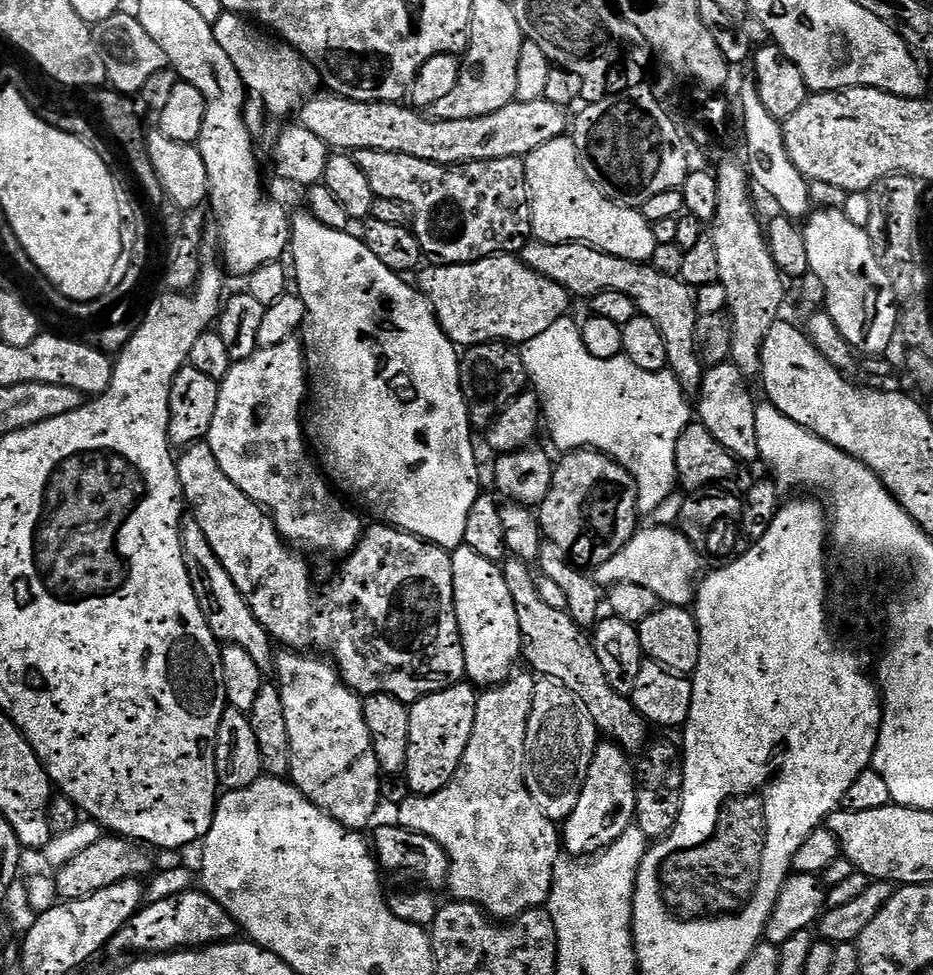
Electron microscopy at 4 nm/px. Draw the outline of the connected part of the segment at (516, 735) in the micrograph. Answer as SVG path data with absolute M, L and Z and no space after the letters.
M523 671L477 695L474 730L454 778L450 778L445 788L429 796L405 795L395 816L406 830L426 834L446 850L450 858L447 891L452 892L451 899L477 904L489 917L500 922L515 920L526 910L547 905L554 865L562 856L562 832L557 821L546 818L546 814L538 810L538 802L534 802L524 781L526 730L537 677L531 671Z

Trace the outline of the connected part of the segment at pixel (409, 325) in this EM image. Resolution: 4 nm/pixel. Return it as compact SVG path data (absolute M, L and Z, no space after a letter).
M301 210L297 216L295 213L290 223L290 257L292 256L293 262L296 263L294 284L295 287L296 284L300 287L298 295L304 302L305 313L310 317L302 336L302 347L306 353L306 375L310 381L310 403L306 408L306 440L314 449L318 460L320 455L319 463L322 465L323 475L345 497L353 496L358 503L365 504L369 514L376 516L372 518L377 521L399 528L402 532L409 532L411 536L427 540L428 543L436 544L445 550L461 547L466 534L466 517L470 515L470 506L474 506L474 502L482 495L482 488L480 468L476 465L476 452L472 449L474 429L472 421L468 419L468 407L460 385L460 356L457 345L452 343L451 338L436 321L436 315L432 313L428 300L413 285L412 289L404 281L407 279L401 273L390 270L390 266L378 262L374 250L367 248L359 235L351 236L351 231L339 232L330 226L322 226L322 222L314 219L312 213L307 210Z

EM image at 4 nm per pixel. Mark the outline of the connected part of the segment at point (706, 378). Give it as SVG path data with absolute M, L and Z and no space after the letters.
M731 362L723 364L713 364L703 373L700 381L700 412L698 408L698 423L706 426L726 450L739 460L741 465L757 463L760 460L758 450L758 426L756 425L756 410L758 400L752 397L752 392L748 389L749 377L744 376Z

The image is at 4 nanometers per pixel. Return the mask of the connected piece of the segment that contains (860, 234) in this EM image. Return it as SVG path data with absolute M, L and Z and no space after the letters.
M816 208L807 217L803 230L806 238L806 258L810 258L810 271L822 282L826 311L834 326L838 326L842 338L846 338L848 345L857 353L865 352L865 357L868 358L883 357L884 351L891 346L892 339L897 339L898 336L898 292L892 287L892 280L874 254L867 231L854 226L854 222L850 222L850 218L846 218L843 210L838 208Z

